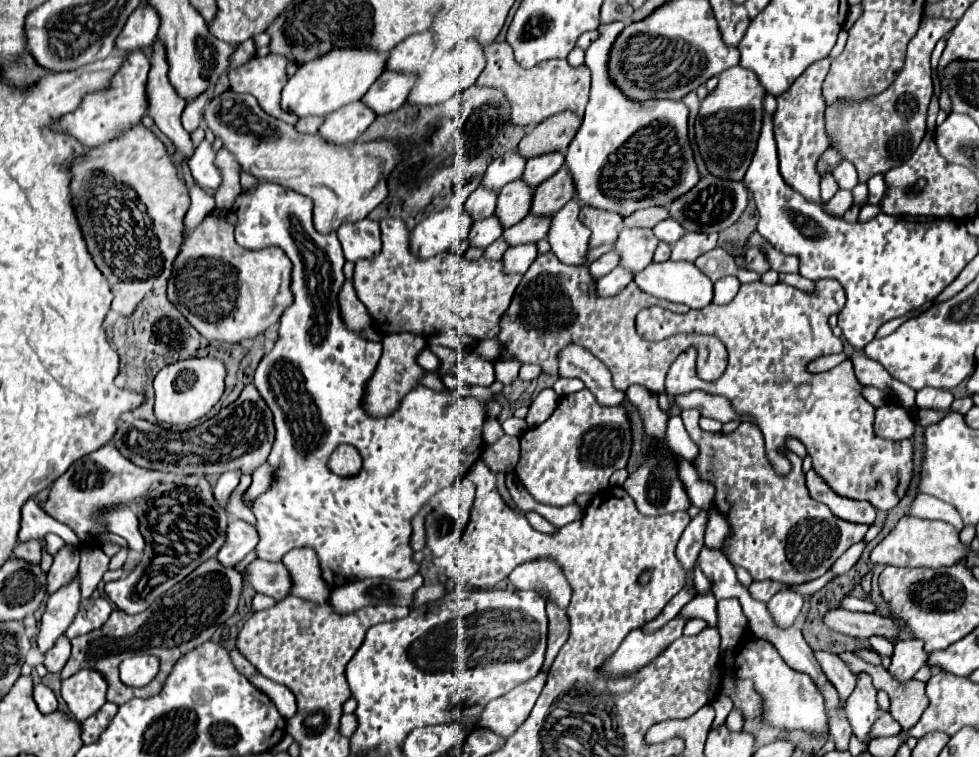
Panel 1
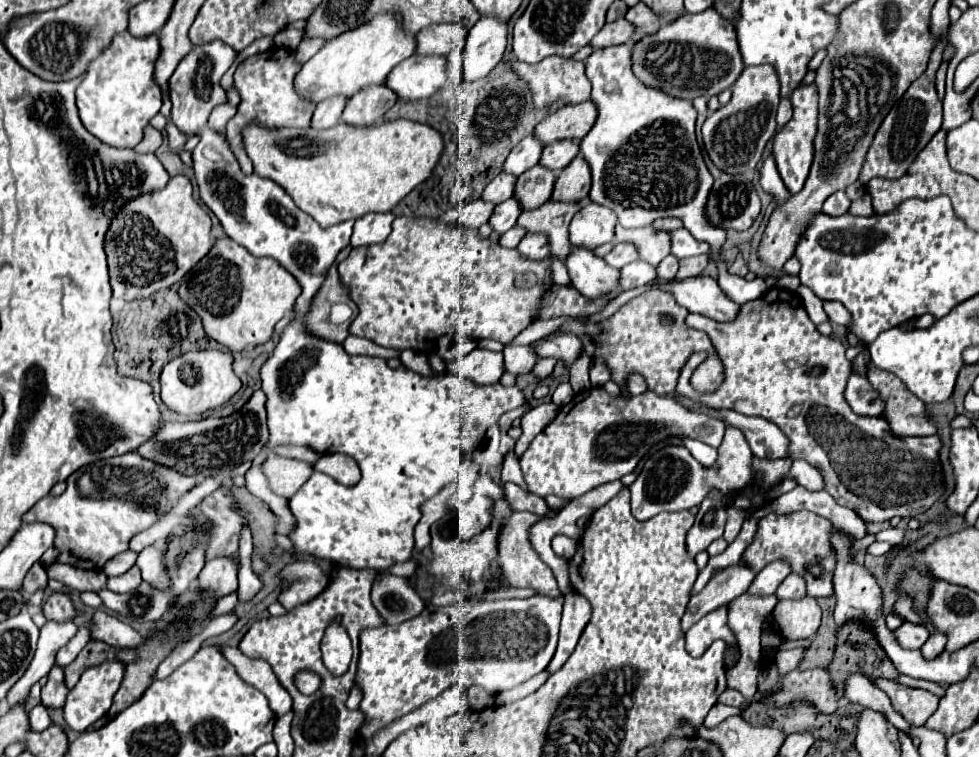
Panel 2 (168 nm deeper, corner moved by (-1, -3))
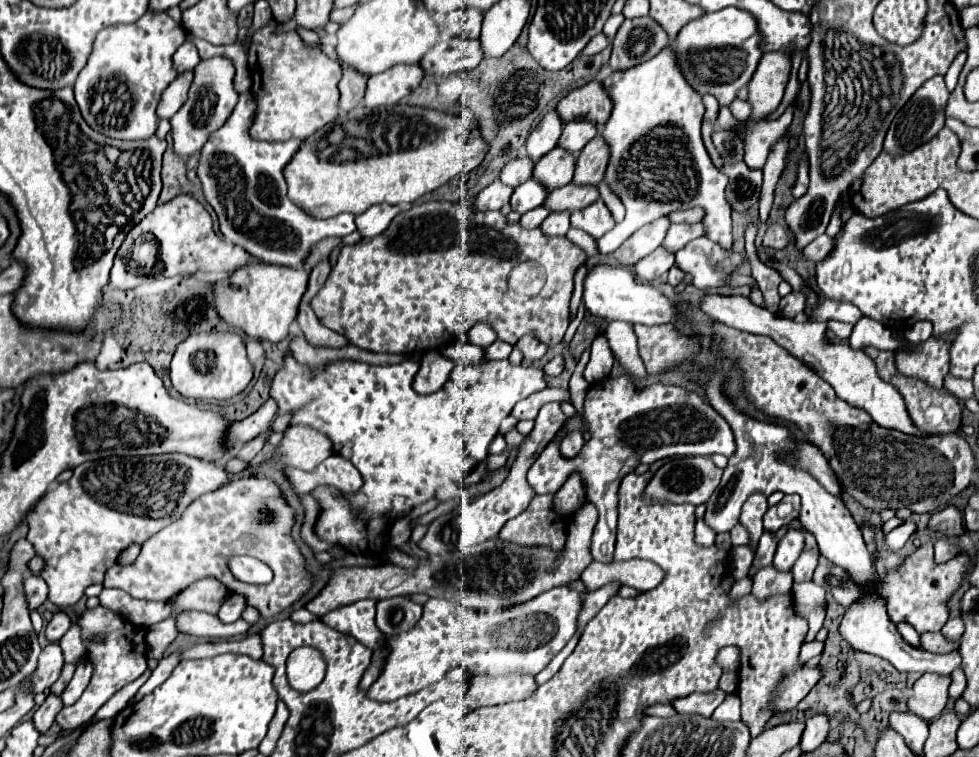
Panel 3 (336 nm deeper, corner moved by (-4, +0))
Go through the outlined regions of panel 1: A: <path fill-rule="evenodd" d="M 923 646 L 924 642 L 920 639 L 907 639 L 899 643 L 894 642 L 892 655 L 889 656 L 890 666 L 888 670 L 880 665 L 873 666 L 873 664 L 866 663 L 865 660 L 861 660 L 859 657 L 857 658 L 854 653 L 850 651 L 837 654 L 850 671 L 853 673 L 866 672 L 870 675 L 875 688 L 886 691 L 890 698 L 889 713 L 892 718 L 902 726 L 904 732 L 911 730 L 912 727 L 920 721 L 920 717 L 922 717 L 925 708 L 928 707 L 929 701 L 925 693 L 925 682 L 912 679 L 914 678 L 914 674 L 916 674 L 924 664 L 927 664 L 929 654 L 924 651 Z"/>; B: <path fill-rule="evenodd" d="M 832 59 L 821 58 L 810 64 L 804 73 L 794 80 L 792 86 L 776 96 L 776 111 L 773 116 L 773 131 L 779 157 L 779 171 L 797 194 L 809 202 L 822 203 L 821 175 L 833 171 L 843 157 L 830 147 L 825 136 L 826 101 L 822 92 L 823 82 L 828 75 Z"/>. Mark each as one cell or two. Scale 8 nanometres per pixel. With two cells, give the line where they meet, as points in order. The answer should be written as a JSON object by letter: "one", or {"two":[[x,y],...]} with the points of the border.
{"A":{"two":[[888,670],[899,681],[913,679]]},"B":{"two":[[829,146],[821,154],[816,165],[820,175]]}}

